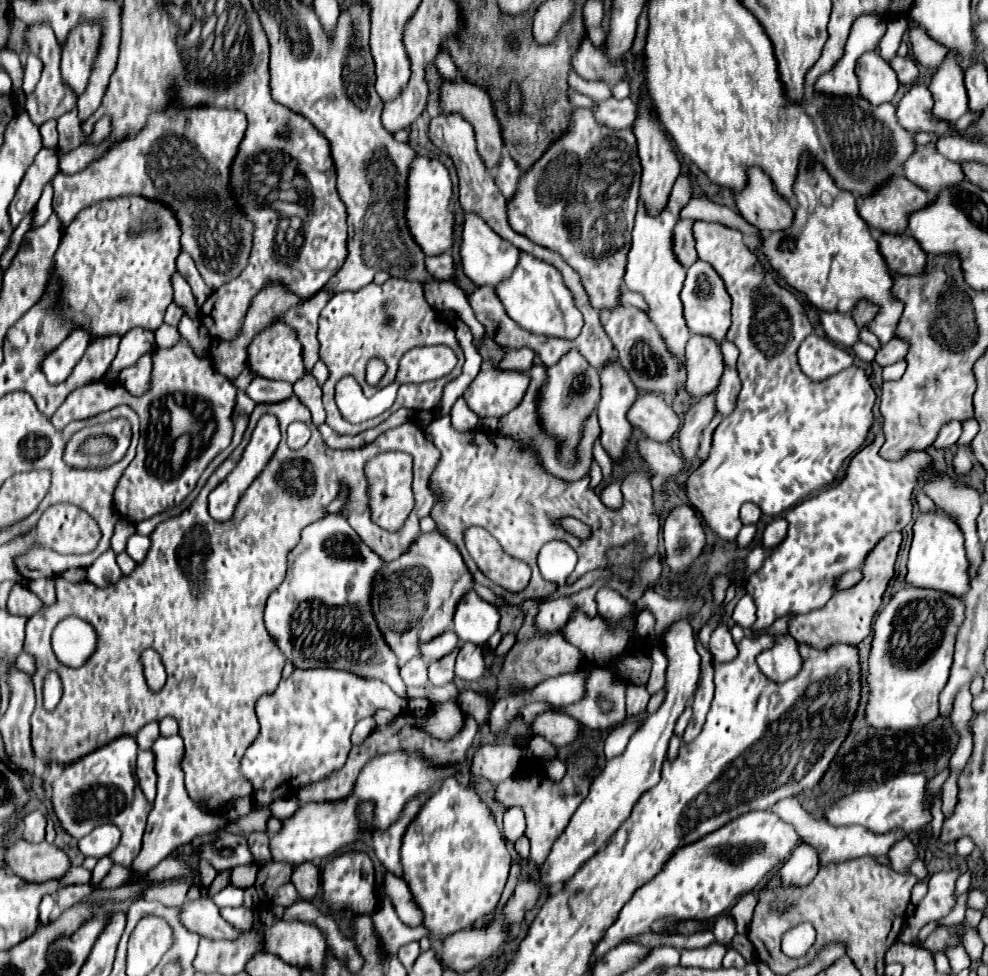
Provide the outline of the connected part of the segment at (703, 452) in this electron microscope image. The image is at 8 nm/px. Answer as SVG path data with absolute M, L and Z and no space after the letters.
M716 410L716 414L714 414L714 418L712 418L712 422L704 428L704 432L702 432L702 440L700 440L700 450L698 450L698 458L700 458L700 462L708 456L708 452L710 452L710 442L712 442L712 432L714 432L714 428L718 426L718 422L722 420L722 416L718 414L718 410Z

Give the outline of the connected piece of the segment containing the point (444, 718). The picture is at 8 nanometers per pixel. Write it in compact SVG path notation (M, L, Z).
M449 700L438 704L434 708L434 714L428 714L417 720L416 727L425 730L436 740L452 740L464 726L466 716L460 710L458 702Z

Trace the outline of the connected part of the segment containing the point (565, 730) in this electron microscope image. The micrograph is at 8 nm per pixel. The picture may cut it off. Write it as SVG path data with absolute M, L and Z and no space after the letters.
M546 710L538 714L532 720L530 730L534 736L542 736L556 746L568 746L578 738L578 722L572 716L556 710Z

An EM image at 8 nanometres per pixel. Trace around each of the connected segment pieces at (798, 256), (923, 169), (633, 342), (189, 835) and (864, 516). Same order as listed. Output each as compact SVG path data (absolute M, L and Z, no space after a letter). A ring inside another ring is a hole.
M816 162L814 170L816 176L812 180L806 180L802 172L796 176L792 186L796 200L792 224L784 228L784 232L766 232L754 252L764 254L770 268L780 272L790 288L802 292L808 302L820 310L838 310L848 314L860 298L868 298L878 304L880 312L868 328L878 336L880 344L886 344L892 338L896 322L902 314L900 302L896 302L890 294L890 270L878 252L878 242L868 224L856 212L856 198L848 194L848 190L840 190L820 162ZM808 188L810 194L814 194L814 200L810 200Z
M930 140L926 146L916 148L914 154L904 162L904 176L920 186L926 192L938 194L940 188L952 186L964 180L962 168L956 162L950 162L936 150L936 142Z
M634 306L604 308L600 310L600 322L638 390L674 394L684 386L684 366L678 368L676 362L672 362L672 356L668 354L668 350L664 350L664 342L660 342L660 334L652 326L644 310Z
M160 736L152 746L156 758L156 774L158 774L158 796L154 800L152 812L148 816L148 826L144 832L144 844L132 868L138 872L146 872L156 866L160 860L170 856L178 846L190 842L194 836L220 832L226 826L226 820L220 816L204 814L186 794L184 788L184 772L182 772L182 758L184 758L184 744L180 736Z
M876 436L872 444L868 444L864 450L860 450L848 470L844 480L834 486L832 490L822 490L820 494L800 502L794 506L788 514L788 536L772 550L772 556L764 562L764 566L754 572L746 584L746 592L754 598L758 606L758 620L750 628L750 632L766 632L774 620L794 612L804 614L810 610L816 610L824 606L830 596L836 592L834 578L838 578L842 572L858 568L866 554L872 550L872 546L888 532L902 530L910 518L912 518L912 488L918 474L930 468L932 458L925 451L911 451L900 460L884 460L880 456L880 446L884 444L884 436Z

